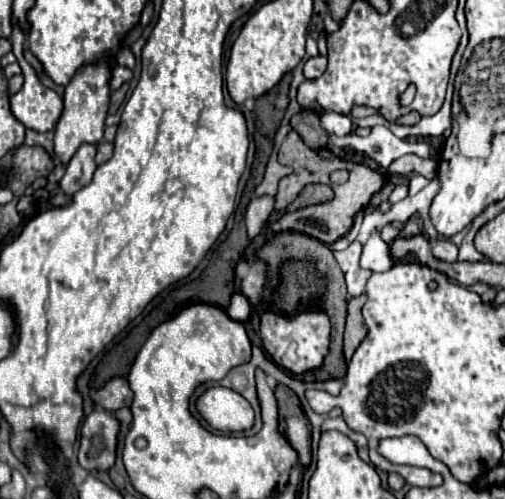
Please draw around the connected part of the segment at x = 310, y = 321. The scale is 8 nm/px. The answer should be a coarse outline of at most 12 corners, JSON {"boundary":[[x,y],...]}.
{"boundary":[[267,312],[259,336],[275,364],[295,374],[321,366],[329,318]]}

